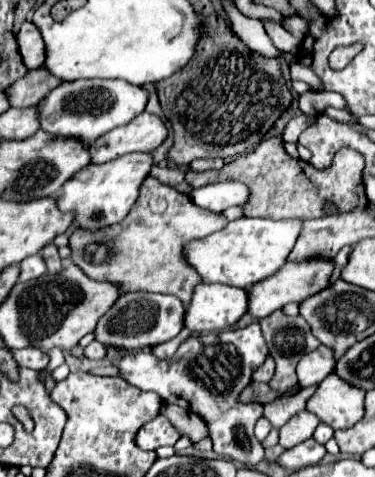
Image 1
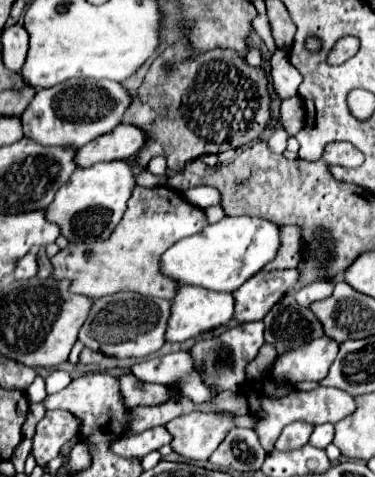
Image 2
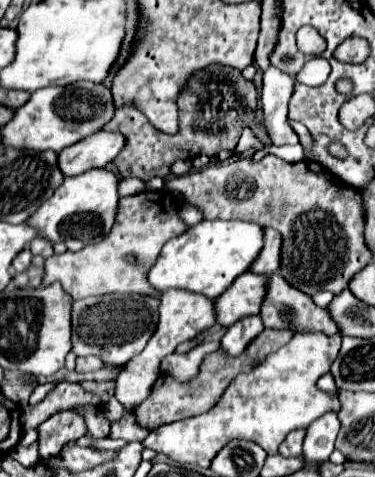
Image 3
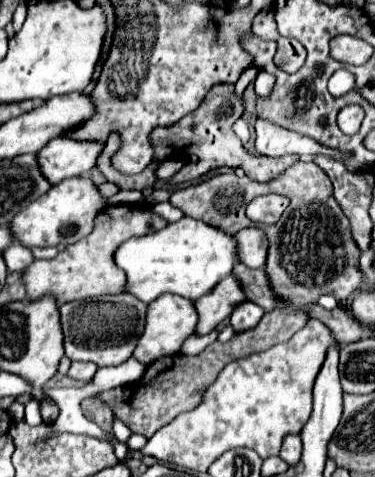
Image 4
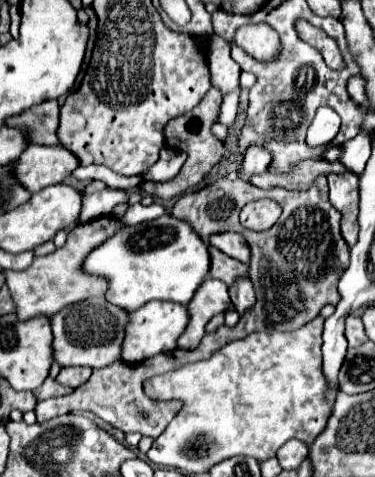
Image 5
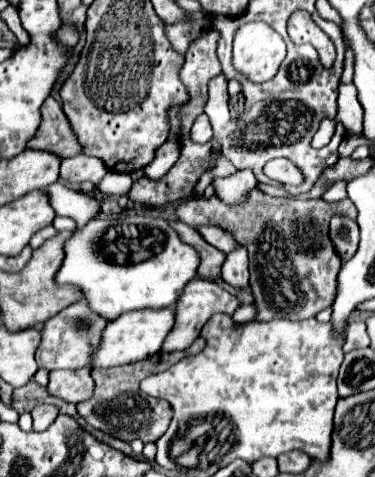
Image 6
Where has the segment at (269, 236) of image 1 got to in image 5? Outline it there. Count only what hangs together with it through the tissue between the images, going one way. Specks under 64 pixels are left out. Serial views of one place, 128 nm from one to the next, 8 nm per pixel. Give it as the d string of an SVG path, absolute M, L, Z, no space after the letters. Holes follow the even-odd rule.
M164 214L150 222L120 228L116 236L104 240L100 248L94 248L84 258L82 268L88 274L104 276L108 280L104 298L110 304L132 312L150 300L188 304L210 270L210 254L206 244L186 222Z

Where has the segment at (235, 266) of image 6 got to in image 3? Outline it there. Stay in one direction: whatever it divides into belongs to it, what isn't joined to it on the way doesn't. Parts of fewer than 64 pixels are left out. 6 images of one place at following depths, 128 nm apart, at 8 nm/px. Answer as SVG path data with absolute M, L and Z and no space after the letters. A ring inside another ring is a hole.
M246 316L244 320L238 320L226 330L220 348L226 350L230 356L238 356L244 352L250 340L254 340L262 330L264 330L264 324L260 316Z

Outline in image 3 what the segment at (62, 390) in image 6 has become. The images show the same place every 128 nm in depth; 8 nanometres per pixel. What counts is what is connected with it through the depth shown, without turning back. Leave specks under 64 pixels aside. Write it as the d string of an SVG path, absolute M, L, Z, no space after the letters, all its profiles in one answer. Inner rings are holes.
M86 356L86 358L76 358L76 372L96 372L104 364L96 356Z

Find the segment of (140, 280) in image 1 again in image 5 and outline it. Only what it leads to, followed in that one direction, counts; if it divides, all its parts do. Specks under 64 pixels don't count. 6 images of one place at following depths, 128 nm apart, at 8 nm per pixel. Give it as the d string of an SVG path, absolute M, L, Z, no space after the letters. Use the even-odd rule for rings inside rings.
M104 216L104 218L92 220L88 224L78 224L68 234L68 240L62 248L56 248L52 254L46 254L46 256L36 256L34 262L26 270L4 272L6 286L16 304L18 320L30 320L36 316L54 316L56 312L60 312L62 308L66 308L70 304L82 302L92 296L102 296L106 292L106 280L84 274L80 270L80 264L92 248L102 244L106 238L110 238L118 228L120 228L120 224L114 216Z

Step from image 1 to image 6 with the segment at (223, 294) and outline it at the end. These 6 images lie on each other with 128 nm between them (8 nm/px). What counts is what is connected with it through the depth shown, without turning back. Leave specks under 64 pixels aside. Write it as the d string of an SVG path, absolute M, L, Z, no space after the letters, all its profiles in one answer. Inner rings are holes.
M160 308L160 310L134 310L118 316L112 320L100 338L100 344L92 352L90 368L112 368L112 366L124 366L138 360L144 360L146 356L152 356L160 350L166 334L174 326L174 310L172 308Z

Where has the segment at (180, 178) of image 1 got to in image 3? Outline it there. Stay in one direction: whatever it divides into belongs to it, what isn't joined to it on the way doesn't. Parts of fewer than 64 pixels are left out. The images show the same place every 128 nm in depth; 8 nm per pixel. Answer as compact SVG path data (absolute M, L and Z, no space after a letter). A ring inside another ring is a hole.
M124 178L124 180L120 180L120 184L118 184L120 198L132 196L132 194L138 194L138 192L144 192L144 188L146 188L146 184L144 184L140 178Z

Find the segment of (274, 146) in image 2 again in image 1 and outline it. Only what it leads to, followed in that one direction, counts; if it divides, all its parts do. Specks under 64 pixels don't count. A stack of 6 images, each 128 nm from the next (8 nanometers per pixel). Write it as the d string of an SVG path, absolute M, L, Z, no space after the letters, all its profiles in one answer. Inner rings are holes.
M304 114L292 118L292 120L286 124L286 128L284 128L282 140L284 140L284 142L296 142L298 136L300 136L300 134L302 134L314 120L316 120L314 116L304 116Z

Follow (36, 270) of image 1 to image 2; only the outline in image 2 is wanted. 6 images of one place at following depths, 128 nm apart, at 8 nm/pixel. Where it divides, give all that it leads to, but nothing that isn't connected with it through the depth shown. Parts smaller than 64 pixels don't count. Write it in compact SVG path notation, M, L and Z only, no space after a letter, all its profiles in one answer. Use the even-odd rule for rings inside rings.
M28 252L24 258L18 260L16 264L16 270L14 270L14 278L32 278L36 276L36 254L34 252Z

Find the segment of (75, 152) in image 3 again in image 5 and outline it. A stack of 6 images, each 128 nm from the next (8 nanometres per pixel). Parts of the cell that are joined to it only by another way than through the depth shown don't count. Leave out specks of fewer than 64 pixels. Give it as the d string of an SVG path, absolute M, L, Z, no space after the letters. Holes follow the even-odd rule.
M30 144L24 152L10 164L12 176L26 188L30 194L60 184L72 170L78 166L78 160L64 146L38 146Z

